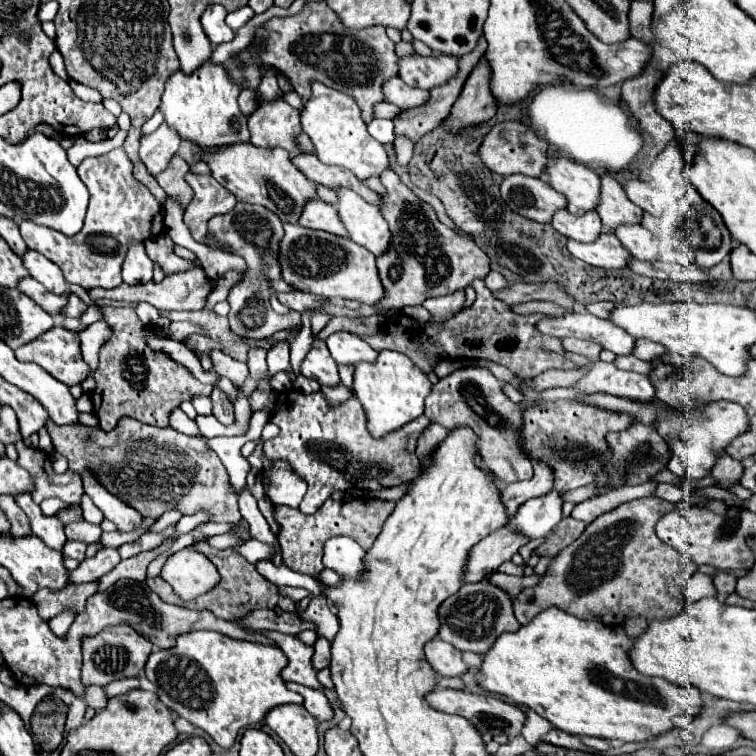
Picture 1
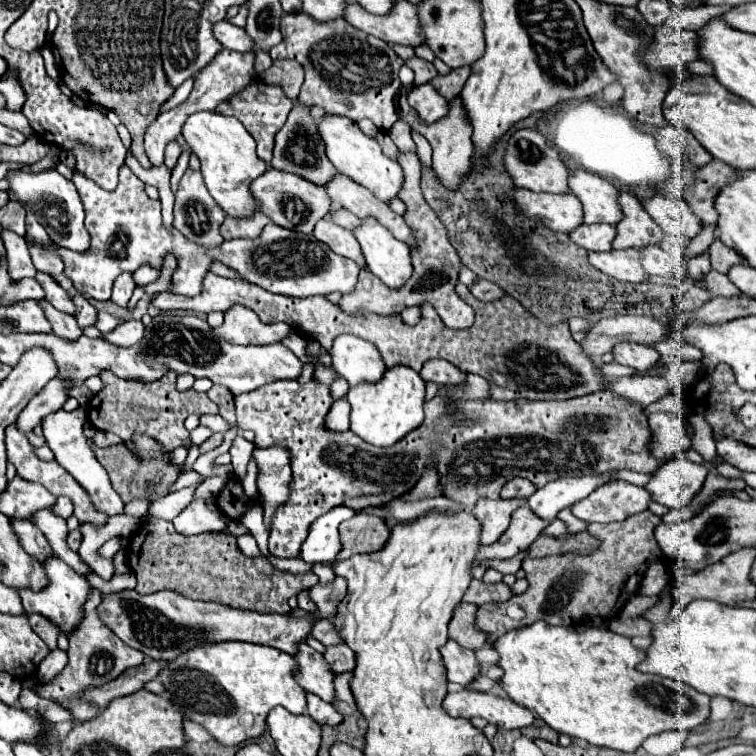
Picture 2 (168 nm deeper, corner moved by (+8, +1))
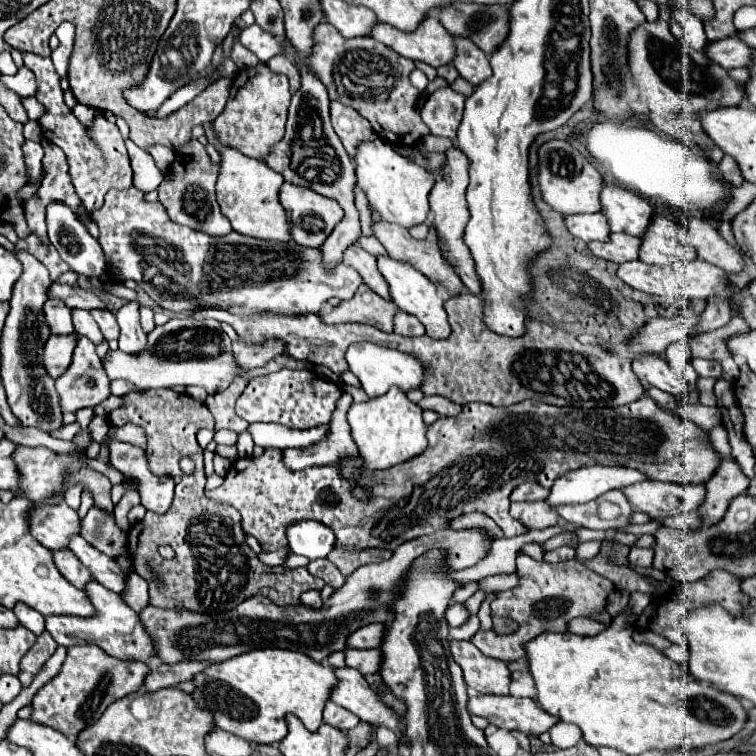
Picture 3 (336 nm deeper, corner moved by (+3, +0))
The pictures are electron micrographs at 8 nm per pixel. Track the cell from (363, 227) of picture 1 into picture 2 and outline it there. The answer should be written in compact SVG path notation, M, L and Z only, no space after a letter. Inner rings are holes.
M374 219L362 221L362 225L354 229L354 237L362 247L368 269L386 287L400 289L406 285L414 271L410 247L406 247L406 243L398 243L394 237L390 237L390 231L378 227Z

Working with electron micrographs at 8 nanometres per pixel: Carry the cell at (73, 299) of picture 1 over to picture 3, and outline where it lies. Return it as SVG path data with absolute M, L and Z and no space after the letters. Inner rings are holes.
M93 308L93 310L91 310L91 316L93 316L95 322L99 324L103 336L105 336L107 340L119 338L119 326L117 326L117 320L115 320L115 316L113 316L111 310L107 310L107 308Z

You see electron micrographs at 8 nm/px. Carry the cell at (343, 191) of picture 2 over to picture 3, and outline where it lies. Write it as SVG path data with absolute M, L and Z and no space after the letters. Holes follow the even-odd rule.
M383 218L377 222L373 220L371 230L375 238L385 246L389 256L411 262L419 272L445 286L451 294L461 288L459 276L447 268L447 260L443 260L443 252L433 240L415 240L405 228L399 228L399 224L391 224Z

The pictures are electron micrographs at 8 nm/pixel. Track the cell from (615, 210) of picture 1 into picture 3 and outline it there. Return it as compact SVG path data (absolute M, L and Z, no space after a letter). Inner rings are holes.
M655 214L647 232L641 236L639 260L647 264L671 264L695 260L695 248L677 238L677 226L665 216Z

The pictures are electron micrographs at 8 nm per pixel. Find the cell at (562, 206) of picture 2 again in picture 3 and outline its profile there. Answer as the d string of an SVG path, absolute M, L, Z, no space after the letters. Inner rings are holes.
M601 212L579 214L579 216L563 216L563 220L565 220L567 230L583 242L607 240L607 236L609 236L609 226L607 226L605 216Z

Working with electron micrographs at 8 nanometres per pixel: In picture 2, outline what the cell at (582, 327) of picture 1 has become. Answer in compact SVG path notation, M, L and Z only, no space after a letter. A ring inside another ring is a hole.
M622 343L622 345L614 347L612 353L620 365L632 367L640 373L650 371L660 363L660 353L654 347L642 347L636 343Z

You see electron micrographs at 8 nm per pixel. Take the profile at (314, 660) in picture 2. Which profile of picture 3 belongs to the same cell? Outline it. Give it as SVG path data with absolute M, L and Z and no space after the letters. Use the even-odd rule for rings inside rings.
M347 666L333 668L333 672L337 678L337 688L331 690L329 700L357 714L363 722L391 728L399 740L403 728L401 718L379 700L379 696L369 688L365 678Z

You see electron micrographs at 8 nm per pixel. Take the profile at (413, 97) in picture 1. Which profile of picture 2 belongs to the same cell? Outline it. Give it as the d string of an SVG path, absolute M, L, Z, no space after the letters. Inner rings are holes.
M418 85L408 93L408 103L416 109L420 123L430 125L448 115L450 103L430 85Z

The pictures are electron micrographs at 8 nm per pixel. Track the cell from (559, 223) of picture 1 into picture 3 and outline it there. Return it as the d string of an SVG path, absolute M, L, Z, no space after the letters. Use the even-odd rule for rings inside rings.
M611 232L611 236L609 236L607 242L591 242L587 246L589 246L589 250L595 256L621 264L621 262L627 262L627 260L635 260L637 258L639 238Z

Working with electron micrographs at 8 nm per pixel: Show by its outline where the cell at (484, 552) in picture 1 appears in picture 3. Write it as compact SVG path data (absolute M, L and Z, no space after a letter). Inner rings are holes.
M517 502L511 504L511 516L529 530L545 530L559 522L559 514L545 502Z

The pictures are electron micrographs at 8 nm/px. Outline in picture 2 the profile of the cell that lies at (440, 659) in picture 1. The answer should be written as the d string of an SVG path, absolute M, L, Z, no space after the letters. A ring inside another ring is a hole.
M448 639L440 653L442 653L444 665L448 669L448 681L468 687L480 673L480 663L478 663L474 651L460 647L454 639Z

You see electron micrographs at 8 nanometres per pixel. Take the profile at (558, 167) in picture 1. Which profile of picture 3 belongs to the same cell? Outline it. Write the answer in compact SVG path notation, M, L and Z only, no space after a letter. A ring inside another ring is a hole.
M603 184L599 202L611 232L643 236L653 216L653 208L641 196L615 184Z

